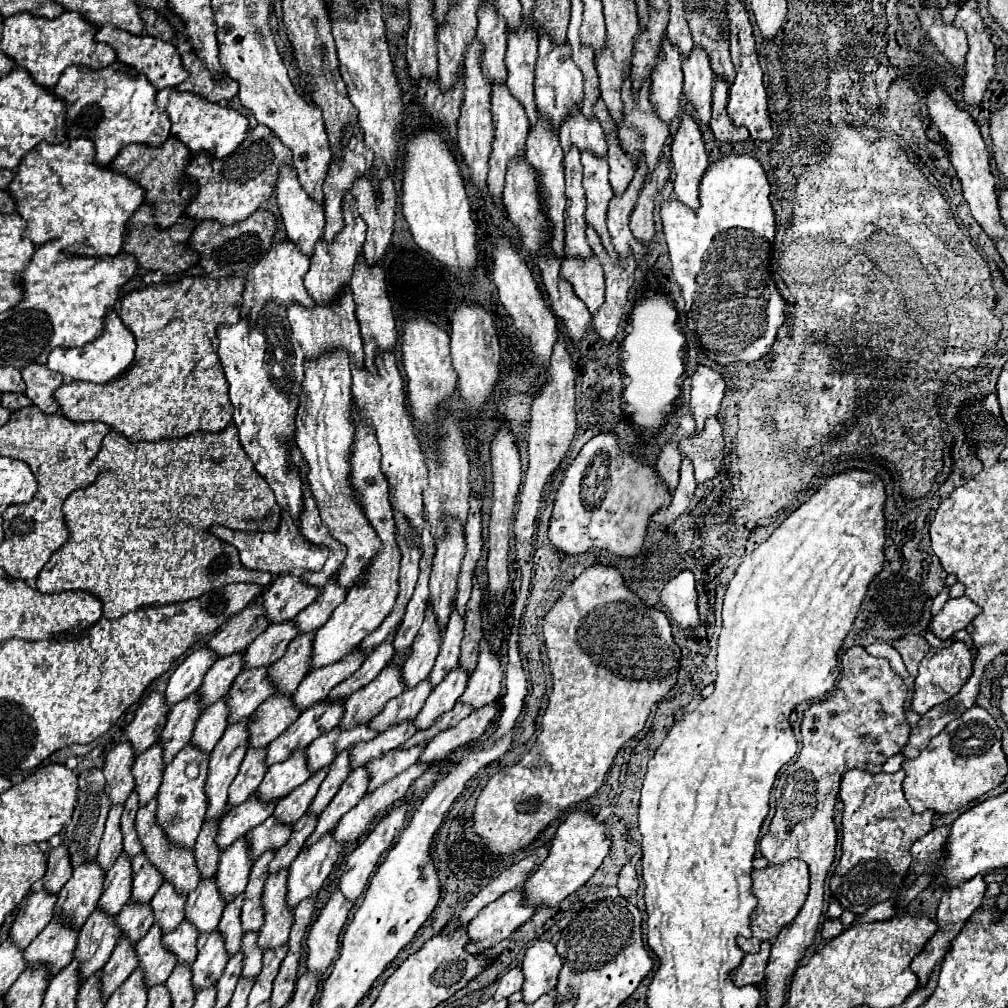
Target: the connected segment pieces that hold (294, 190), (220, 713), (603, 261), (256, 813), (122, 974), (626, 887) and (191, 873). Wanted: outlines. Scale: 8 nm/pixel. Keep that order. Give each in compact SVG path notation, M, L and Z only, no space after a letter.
M281 168L277 182L277 202L281 220L287 230L287 240L311 258L315 244L323 238L323 208L311 200L301 188L295 170Z
M221 698L199 716L189 744L209 754L223 736L225 728L227 728L227 706L225 706L225 698Z
M587 226L587 240L605 272L605 302L599 308L599 312L593 316L593 326L595 332L599 334L601 348L607 348L615 340L619 324L623 322L625 316L629 288L633 286L635 260L629 258L629 260L619 260L615 264L601 246L599 236L591 226Z
M249 796L247 802L243 802L237 808L231 808L219 820L219 830L217 830L217 838L215 838L219 852L227 850L235 840L243 838L251 828L255 828L263 820L267 820L273 814L273 806L275 804L261 806L261 802L257 802L253 796Z
M119 938L109 962L103 966L99 976L99 988L103 1000L107 1000L127 980L127 976L131 976L135 968L137 968L135 948L127 942L127 938Z
M633 862L623 864L623 868L619 872L617 888L619 888L621 896L625 896L625 898L629 898L631 892L637 888L637 870L635 870L635 864Z
M151 800L147 806L139 808L137 810L137 818L135 818L135 832L141 840L141 846L143 846L143 854L147 856L147 860L163 874L163 880L165 882L171 882L175 892L179 892L181 896L187 896L189 892L195 890L195 886L199 884L201 876L199 876L199 870L195 868L195 860L193 860L193 852L191 850L185 850L185 848L179 848L175 844L171 844L163 830L159 828L157 820L155 820L155 800Z

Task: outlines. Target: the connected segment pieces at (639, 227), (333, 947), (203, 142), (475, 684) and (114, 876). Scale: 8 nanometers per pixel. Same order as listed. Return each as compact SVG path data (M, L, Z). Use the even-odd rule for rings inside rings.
M661 158L661 162L657 164L651 180L645 182L643 190L639 192L637 206L631 214L631 232L635 234L637 242L649 244L655 238L655 222L653 222L655 200L659 198L667 180L669 180L669 164L667 164L665 158Z
M339 890L333 892L327 906L321 910L313 926L307 934L307 972L325 974L329 964L337 956L339 948L339 932L343 928L343 922L347 920L347 914L351 910L353 902L349 902Z
M161 88L157 92L157 104L171 118L171 124L173 124L171 134L179 136L179 140L183 140L183 144L187 144L191 152L207 150L217 158L225 158L245 140L249 130L249 120L243 112L233 110L229 106L211 104L209 100L203 100L193 92L179 92L177 88L165 88L165 90Z
M483 640L479 664L477 664L475 672L469 676L469 684L463 692L463 696L459 698L459 702L471 704L473 710L479 710L487 704L497 702L497 698L501 694L501 680L503 680L503 672L501 672L499 658L493 652L493 648L487 644L487 640Z
M123 852L113 868L105 874L103 880L103 892L97 902L97 908L101 908L107 916L117 916L119 910L127 904L131 896L131 860Z

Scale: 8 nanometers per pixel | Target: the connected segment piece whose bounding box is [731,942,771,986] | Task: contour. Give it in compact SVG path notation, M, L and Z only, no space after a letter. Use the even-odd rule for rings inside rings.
M769 942L761 944L761 950L757 954L745 954L739 968L731 972L731 978L735 980L737 986L747 986L747 984L759 984L765 978L765 966L767 966L767 956L769 956Z

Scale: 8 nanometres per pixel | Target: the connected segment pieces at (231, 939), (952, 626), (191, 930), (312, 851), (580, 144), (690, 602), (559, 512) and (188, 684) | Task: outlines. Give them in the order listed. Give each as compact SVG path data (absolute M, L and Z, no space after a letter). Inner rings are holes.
M243 894L237 896L233 902L229 902L223 910L223 918L219 922L219 932L223 936L225 948L227 948L227 956L235 956L235 952L241 950L241 938L243 938L243 930L241 930L241 920L239 920L239 912L243 906Z
M961 596L961 598L951 598L945 602L943 610L931 620L929 624L929 630L941 638L941 640L947 640L951 638L957 630L963 630L971 624L971 620L981 612L981 608L971 602L967 596Z
M183 920L179 924L179 928L175 928L171 934L163 936L163 946L175 954L177 964L187 964L191 966L195 962L197 956L197 948L195 948L195 940L197 940L197 930L193 924L189 924L187 920Z
M331 834L323 836L315 846L301 850L295 862L289 868L287 878L287 906L295 908L301 900L315 896L329 876L339 852L341 844L331 838Z
M581 112L571 114L571 118L559 130L561 148L569 152L571 146L579 148L579 152L591 152L593 156L607 158L605 134L597 118L587 120Z
M685 570L665 584L661 592L661 606L667 618L679 630L693 630L699 626L697 590L695 590L693 572Z
M603 432L591 438L565 470L565 480L557 488L549 540L565 554L583 554L585 550L599 548L635 558L641 554L651 516L659 508L667 508L669 502L671 494L655 474L655 468L619 452L617 436Z
M207 646L189 654L167 682L165 704L173 708L179 700L185 700L189 694L193 694L201 686L201 680L205 672L213 666L213 662L215 662L215 654Z

